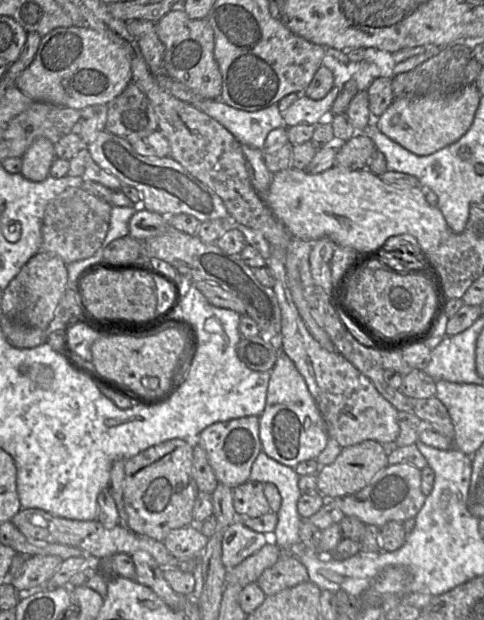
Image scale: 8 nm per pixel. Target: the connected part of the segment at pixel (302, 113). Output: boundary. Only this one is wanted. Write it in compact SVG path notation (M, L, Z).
M334 85L328 94L319 100L313 100L302 93L284 112L282 117L285 126L298 124L317 125L330 118L331 108L342 87Z

